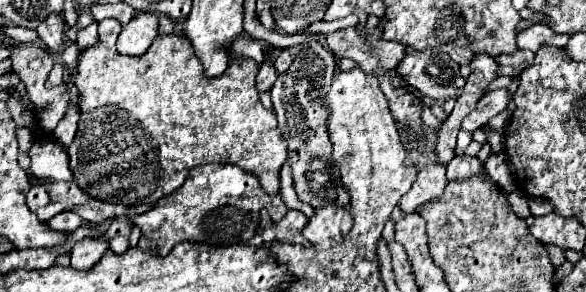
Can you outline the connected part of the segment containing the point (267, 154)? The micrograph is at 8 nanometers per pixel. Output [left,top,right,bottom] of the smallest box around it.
[67,19,287,207]

